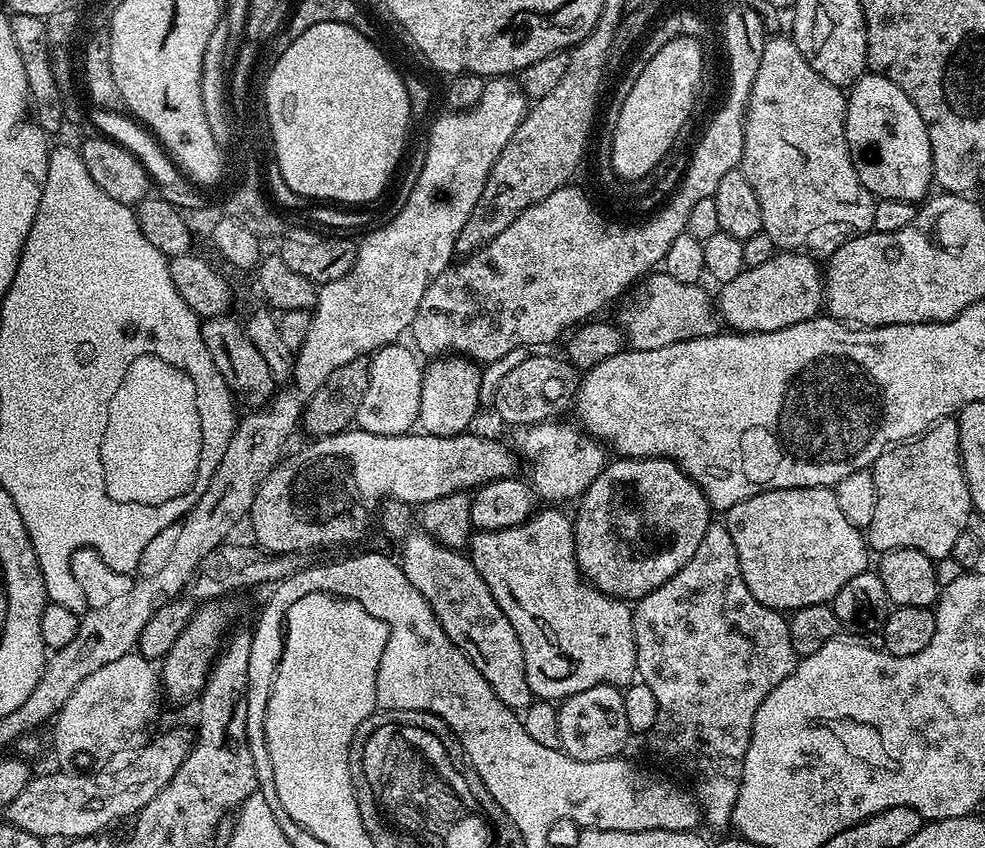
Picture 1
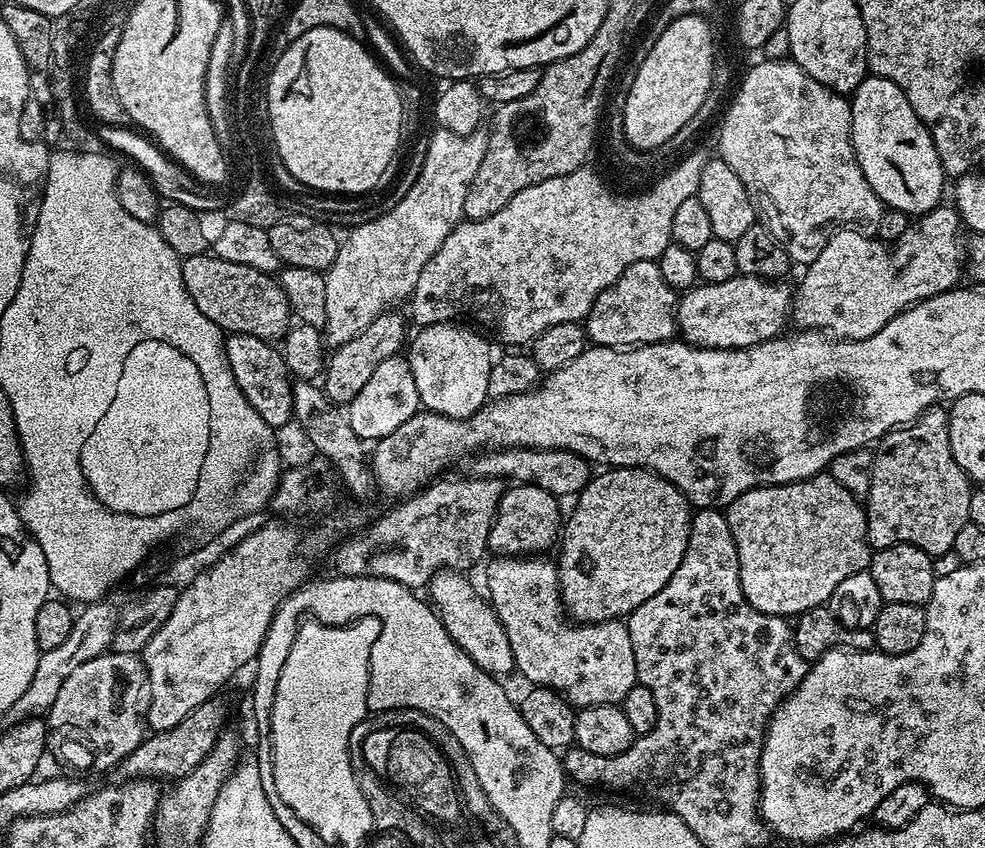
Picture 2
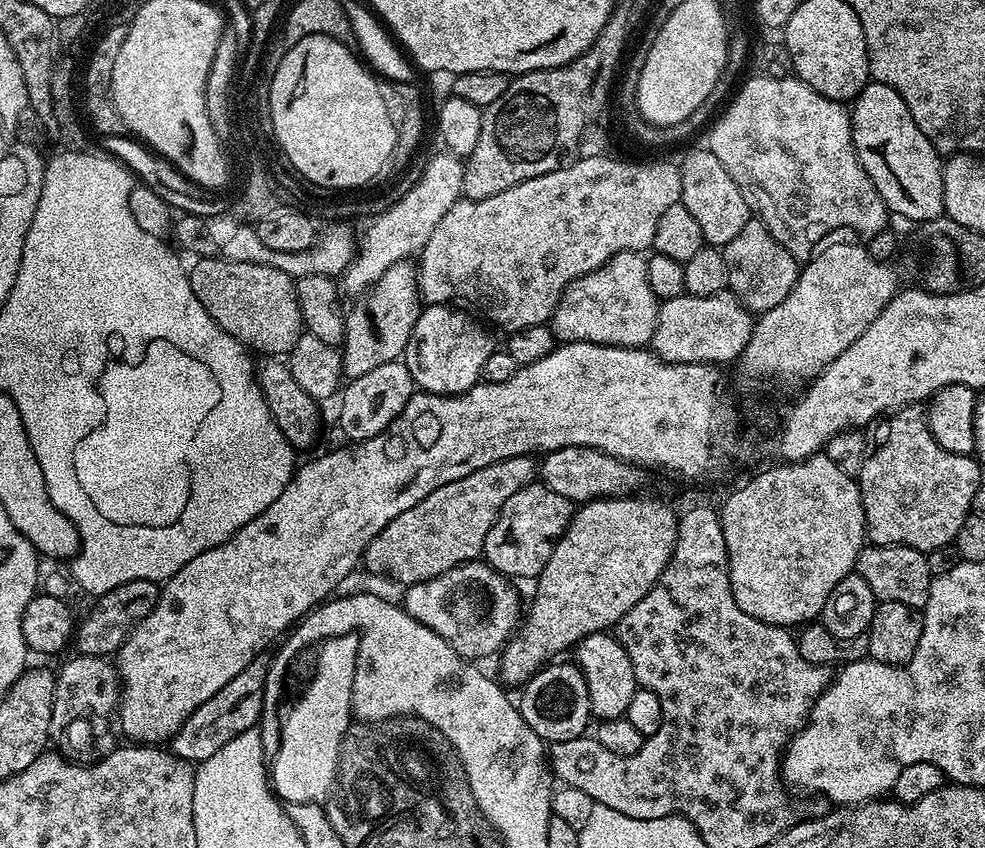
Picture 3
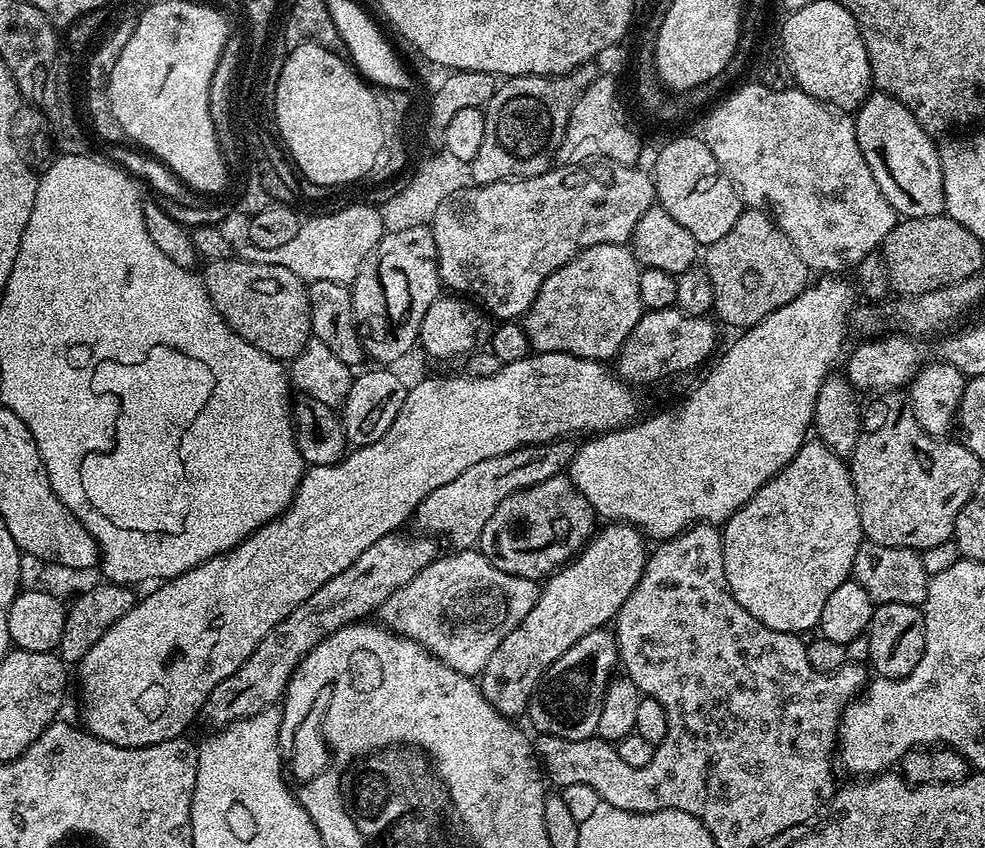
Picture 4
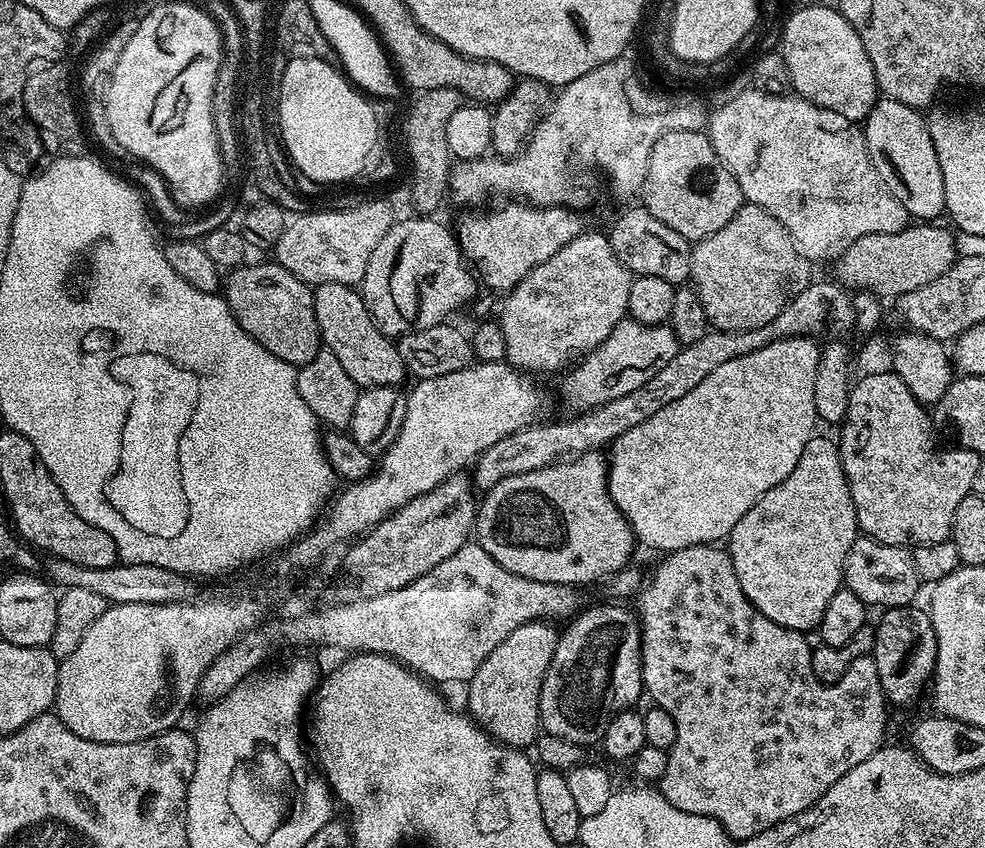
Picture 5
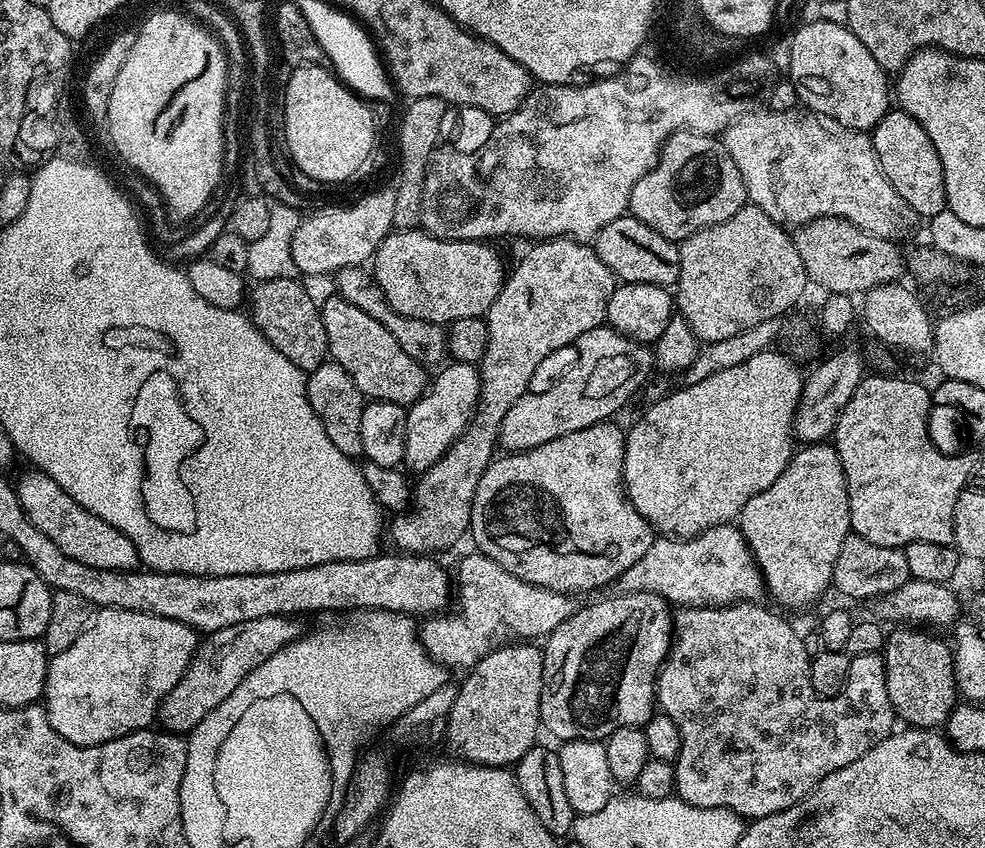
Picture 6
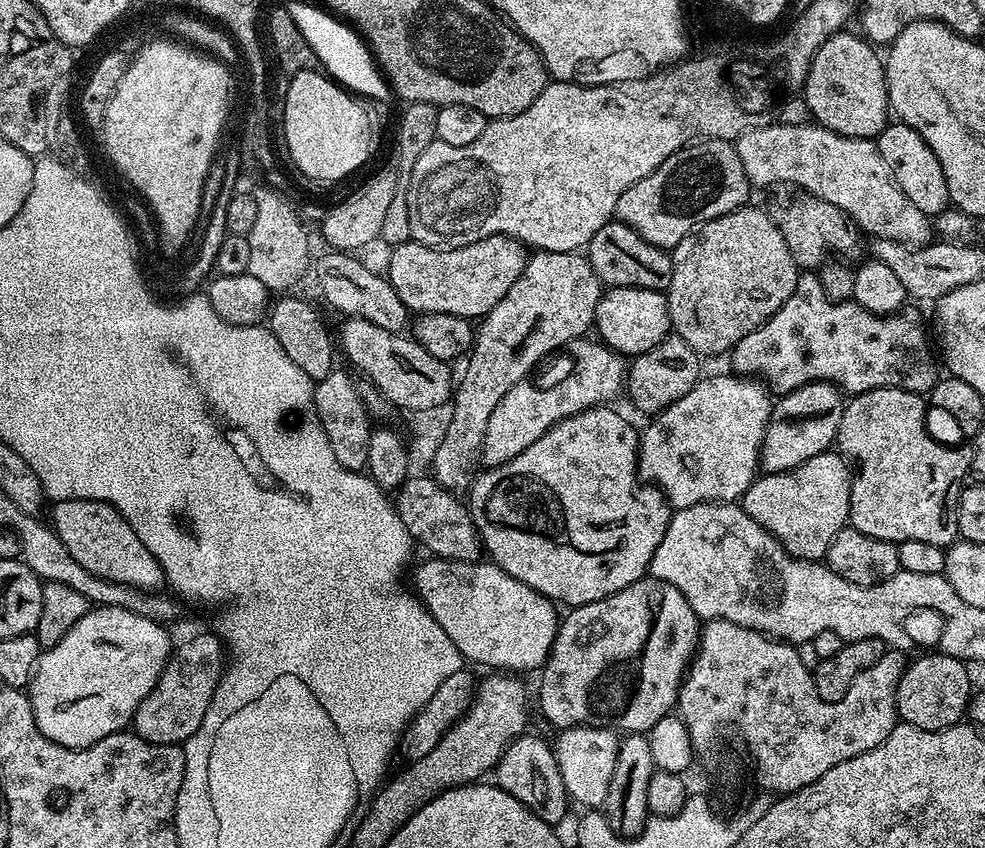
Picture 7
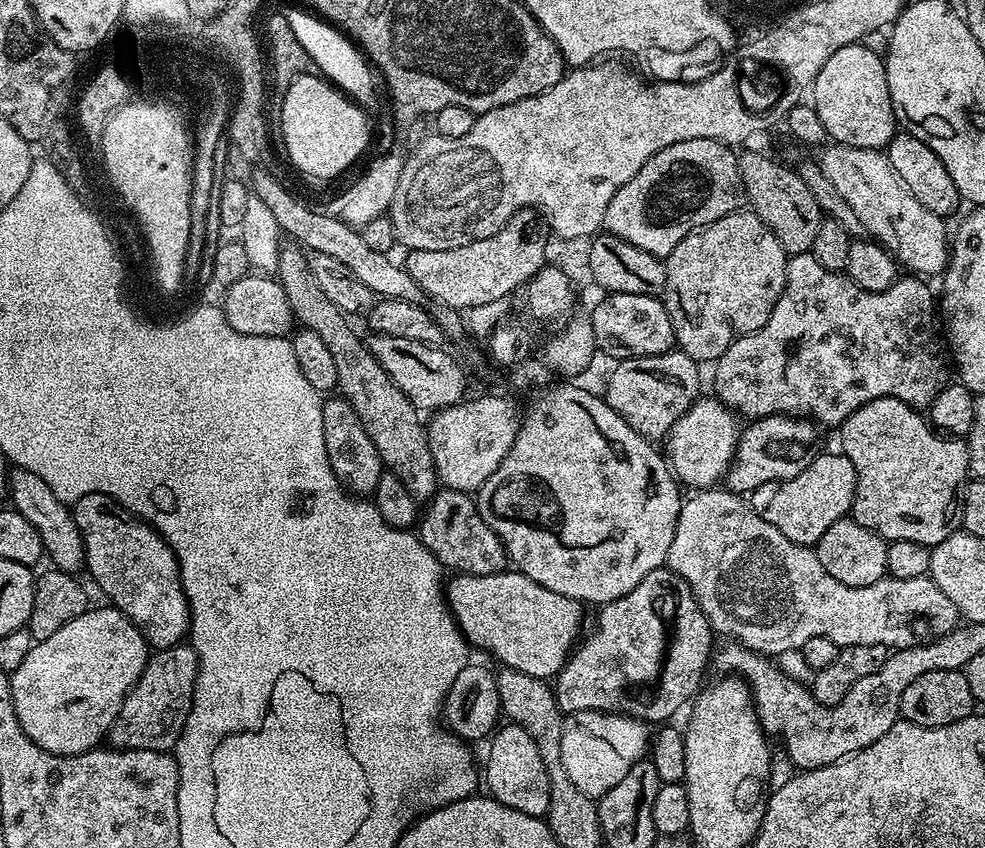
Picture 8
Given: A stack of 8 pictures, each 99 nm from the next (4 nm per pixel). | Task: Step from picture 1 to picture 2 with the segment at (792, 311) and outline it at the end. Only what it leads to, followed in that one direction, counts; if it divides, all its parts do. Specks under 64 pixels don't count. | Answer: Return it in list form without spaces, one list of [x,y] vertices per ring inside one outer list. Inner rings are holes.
[[[734,275],[726,282],[697,283],[676,301],[676,326],[683,343],[698,348],[749,348],[781,335],[794,292],[784,282]]]

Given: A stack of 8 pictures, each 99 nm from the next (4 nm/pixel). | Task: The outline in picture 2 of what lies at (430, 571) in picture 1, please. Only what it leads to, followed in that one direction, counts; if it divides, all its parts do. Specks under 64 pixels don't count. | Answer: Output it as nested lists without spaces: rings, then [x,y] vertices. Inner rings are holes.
[[[444,569],[437,572],[432,576],[428,585],[431,596],[429,599],[452,640],[484,672],[497,678],[504,678],[504,675],[515,671],[515,660],[509,638],[506,637],[505,630],[495,611],[479,602],[473,586],[463,576],[465,575],[461,571],[455,569]]]

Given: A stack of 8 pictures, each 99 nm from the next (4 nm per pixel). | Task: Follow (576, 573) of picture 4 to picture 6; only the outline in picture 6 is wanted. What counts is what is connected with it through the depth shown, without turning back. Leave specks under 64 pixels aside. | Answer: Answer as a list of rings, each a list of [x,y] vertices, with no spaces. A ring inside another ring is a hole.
[[[508,642],[498,648],[493,648],[490,654],[483,656],[477,664],[467,673],[468,676],[464,681],[459,681],[456,697],[454,698],[454,706],[448,715],[448,731],[446,733],[446,741],[457,752],[461,761],[470,764],[481,764],[482,766],[490,766],[491,768],[506,768],[515,766],[526,754],[526,750],[537,747],[538,740],[536,735],[541,735],[542,725],[540,722],[540,703],[542,702],[542,682],[544,681],[544,653],[539,647],[536,648],[532,642]]]

